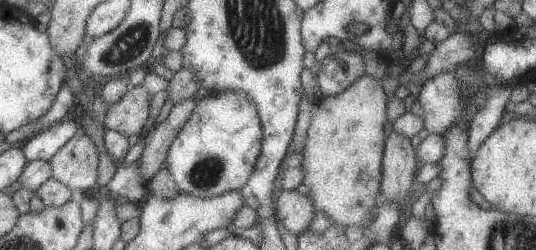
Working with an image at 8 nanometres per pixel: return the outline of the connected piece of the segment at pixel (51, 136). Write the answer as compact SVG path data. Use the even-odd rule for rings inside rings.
M78 121L54 123L48 129L30 137L23 148L30 161L52 161L62 147L82 130L82 125Z

